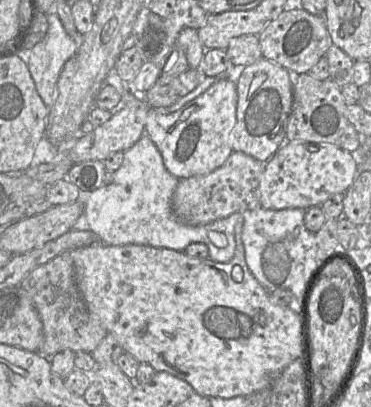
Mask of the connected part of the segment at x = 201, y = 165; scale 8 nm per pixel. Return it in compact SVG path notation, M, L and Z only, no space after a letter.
M115 68L108 74L106 84L113 86L121 97L120 107L132 109L145 126L145 133L153 141L161 153L164 165L168 172L177 179L206 175L222 166L233 149L231 147L232 132L236 124L237 87L236 84L220 76L220 79L211 85L204 93L185 104L178 111L169 113L165 109L153 109L144 100L145 92L131 92L130 84L122 81Z

